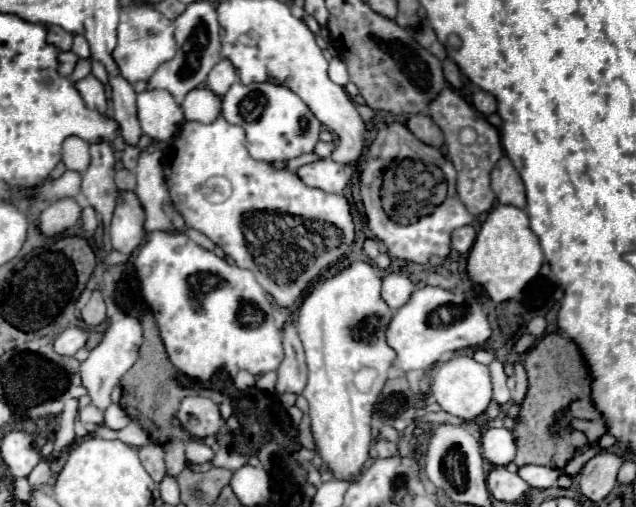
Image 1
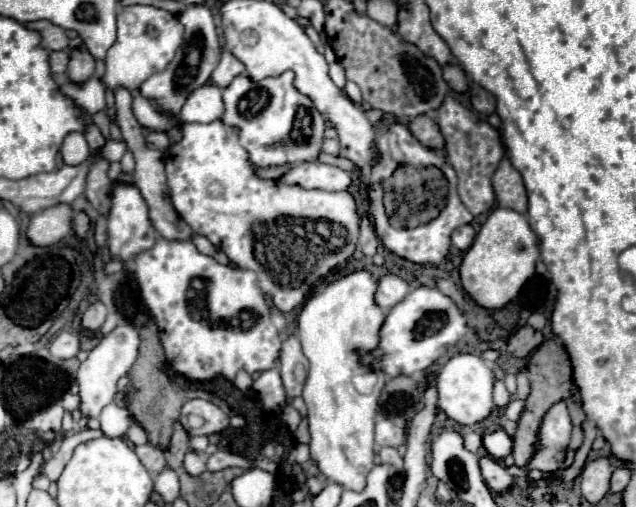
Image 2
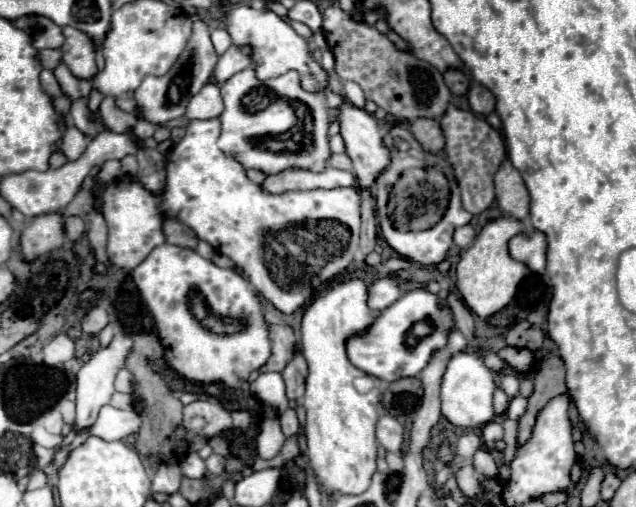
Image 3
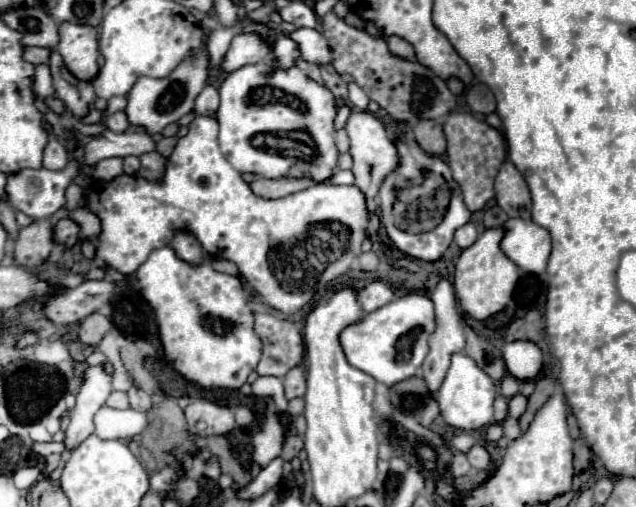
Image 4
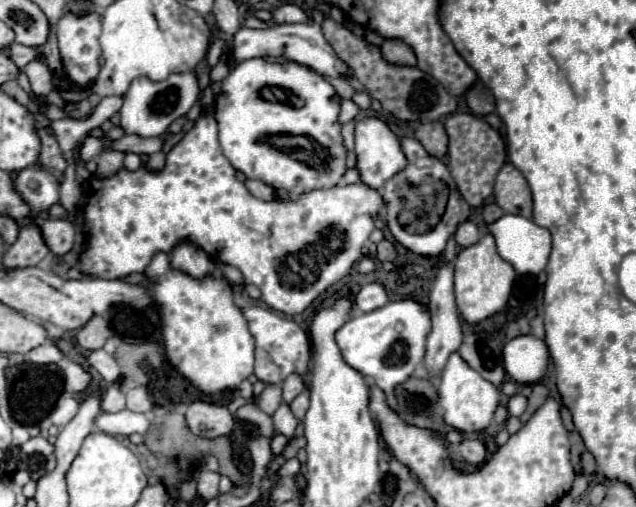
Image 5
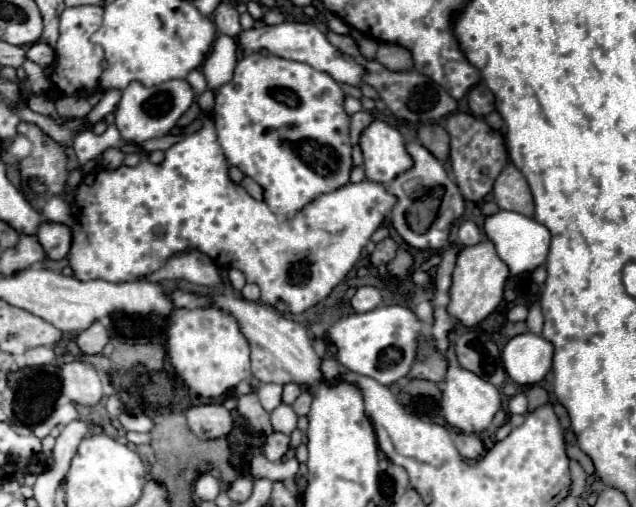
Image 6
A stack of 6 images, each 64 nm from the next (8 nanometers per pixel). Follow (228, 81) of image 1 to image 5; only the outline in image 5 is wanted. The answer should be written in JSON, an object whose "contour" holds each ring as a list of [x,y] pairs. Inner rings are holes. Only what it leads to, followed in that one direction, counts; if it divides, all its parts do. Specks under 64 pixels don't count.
{"contour":[[[312,22],[312,24],[274,24],[268,30],[240,28],[232,36],[230,60],[234,64],[240,64],[240,62],[252,60],[252,58],[288,58],[288,60],[294,60],[298,64],[310,66],[316,72],[326,74],[326,76],[350,74],[350,68],[344,62],[338,60],[338,56],[334,54],[332,46],[324,38],[324,34],[320,30],[320,24],[316,24],[316,22]]]}

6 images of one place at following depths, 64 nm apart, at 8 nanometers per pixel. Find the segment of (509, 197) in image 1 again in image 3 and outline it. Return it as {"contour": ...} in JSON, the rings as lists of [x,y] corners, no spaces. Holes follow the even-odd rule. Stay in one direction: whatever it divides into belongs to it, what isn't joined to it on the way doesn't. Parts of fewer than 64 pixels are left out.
{"contour":[[[508,158],[500,164],[494,176],[494,186],[500,210],[518,220],[528,220],[528,208],[530,208],[528,190],[524,186],[520,172],[510,164]]]}

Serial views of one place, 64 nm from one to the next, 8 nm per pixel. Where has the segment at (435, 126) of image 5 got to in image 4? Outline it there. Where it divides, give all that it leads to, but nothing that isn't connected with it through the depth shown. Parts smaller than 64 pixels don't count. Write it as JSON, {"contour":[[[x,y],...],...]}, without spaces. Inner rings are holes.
{"contour":[[[420,120],[414,126],[414,138],[422,146],[422,150],[432,156],[442,156],[446,150],[442,124],[438,120]]]}

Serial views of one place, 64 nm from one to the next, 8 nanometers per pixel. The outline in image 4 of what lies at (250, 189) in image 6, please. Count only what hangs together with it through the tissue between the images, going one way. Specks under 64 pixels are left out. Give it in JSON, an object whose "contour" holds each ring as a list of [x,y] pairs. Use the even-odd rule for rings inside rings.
{"contour":[[[300,176],[300,178],[256,178],[250,186],[262,198],[282,198],[292,192],[310,188],[314,184],[318,182],[308,176]]]}

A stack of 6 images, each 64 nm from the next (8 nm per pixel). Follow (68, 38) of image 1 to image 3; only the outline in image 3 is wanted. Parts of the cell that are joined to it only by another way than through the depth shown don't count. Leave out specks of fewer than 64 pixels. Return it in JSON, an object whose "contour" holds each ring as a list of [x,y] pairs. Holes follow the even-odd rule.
{"contour":[[[22,16],[14,22],[14,26],[28,32],[34,38],[34,46],[38,50],[62,48],[62,44],[64,44],[62,28],[52,24],[52,20],[48,20],[44,16]]]}

